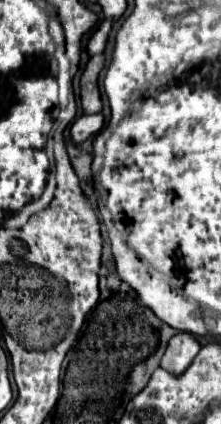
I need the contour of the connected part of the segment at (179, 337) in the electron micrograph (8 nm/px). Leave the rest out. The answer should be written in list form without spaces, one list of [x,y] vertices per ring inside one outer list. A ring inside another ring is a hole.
[[[176,333],[170,339],[168,347],[166,347],[166,353],[162,357],[160,367],[178,375],[190,365],[190,361],[196,357],[198,351],[200,351],[200,343],[196,341],[194,335],[190,335],[190,333]]]

